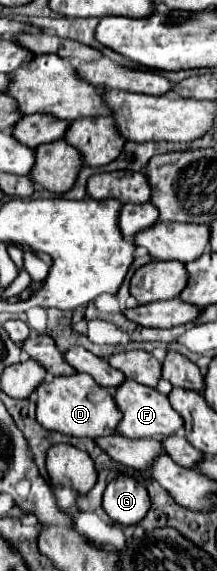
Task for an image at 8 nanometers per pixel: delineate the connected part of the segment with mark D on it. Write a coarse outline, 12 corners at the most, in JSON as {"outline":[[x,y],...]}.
{"outline":[[90,375],[36,389],[36,419],[74,437],[116,433],[112,391]]}

